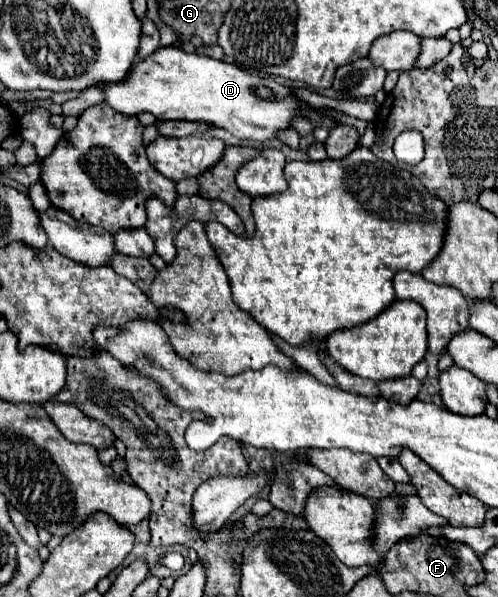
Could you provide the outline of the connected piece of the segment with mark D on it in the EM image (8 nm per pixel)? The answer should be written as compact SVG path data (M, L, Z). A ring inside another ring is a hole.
M170 45L156 49L150 57L134 63L128 75L118 83L98 85L104 93L104 103L122 115L152 113L158 121L204 121L214 127L230 129L240 139L266 141L280 129L290 127L294 115L300 115L290 89L274 79L262 79L246 73L236 65L216 61L208 55L186 53Z

